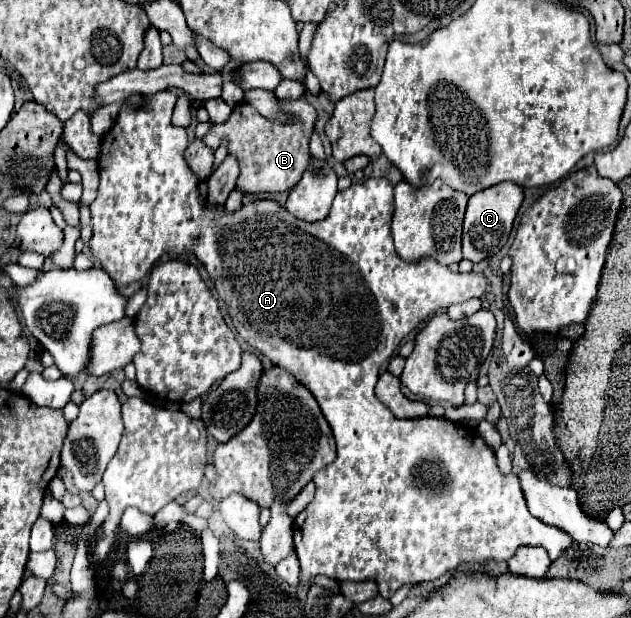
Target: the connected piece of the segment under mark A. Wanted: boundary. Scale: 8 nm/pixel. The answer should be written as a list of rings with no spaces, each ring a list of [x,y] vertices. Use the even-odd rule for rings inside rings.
[[[164,89],[164,91],[158,91],[154,95],[138,95],[138,97],[142,99],[142,103],[134,107],[130,101],[126,101],[122,105],[118,117],[114,119],[114,125],[110,127],[110,131],[102,135],[102,145],[100,145],[100,155],[98,155],[100,187],[98,187],[96,201],[90,205],[92,231],[94,231],[92,241],[90,241],[90,249],[92,249],[94,257],[100,261],[102,269],[118,285],[130,285],[134,281],[142,281],[154,269],[154,263],[158,263],[158,259],[164,253],[174,253],[174,251],[176,251],[176,255],[180,255],[184,251],[194,253],[196,259],[208,271],[210,279],[214,281],[216,291],[218,291],[220,299],[226,303],[228,315],[232,317],[232,323],[234,323],[236,331],[240,333],[240,337],[244,341],[248,341],[256,351],[266,355],[276,367],[294,375],[300,381],[300,385],[308,387],[312,391],[312,395],[316,397],[326,421],[332,427],[332,433],[334,433],[334,439],[336,439],[336,445],[338,445],[338,457],[336,457],[334,463],[326,465],[322,471],[318,471],[314,475],[312,481],[316,485],[316,495],[314,495],[312,503],[294,519],[294,527],[298,529],[298,533],[294,533],[294,549],[296,549],[296,555],[300,559],[300,589],[308,591],[312,587],[312,579],[318,577],[318,575],[324,575],[324,577],[334,579],[338,583],[374,579],[378,583],[380,595],[384,599],[390,599],[396,593],[396,589],[400,589],[406,583],[436,581],[444,573],[456,573],[464,565],[474,567],[474,565],[484,565],[488,561],[508,561],[520,545],[544,547],[552,561],[560,555],[560,551],[564,551],[566,547],[572,547],[574,541],[568,535],[564,535],[564,531],[560,531],[552,525],[540,523],[540,519],[536,519],[528,511],[528,505],[526,505],[524,493],[520,489],[518,477],[514,473],[502,475],[498,471],[494,451],[484,443],[484,439],[478,433],[474,433],[470,429],[464,429],[464,427],[460,427],[460,425],[456,425],[448,419],[436,419],[436,417],[396,419],[374,395],[374,385],[378,381],[378,367],[382,363],[388,363],[388,359],[392,357],[396,347],[400,347],[402,339],[410,331],[414,331],[420,323],[424,323],[428,317],[432,317],[436,311],[440,311],[448,305],[454,305],[454,303],[462,303],[470,297],[480,297],[486,291],[486,285],[488,285],[484,273],[474,273],[474,271],[456,273],[448,265],[440,265],[432,257],[424,257],[424,259],[418,259],[418,261],[404,261],[396,253],[396,249],[392,245],[392,235],[390,235],[390,221],[392,221],[392,211],[394,211],[392,185],[388,183],[388,179],[382,179],[382,177],[380,179],[370,177],[364,183],[354,183],[348,189],[338,191],[338,195],[334,197],[330,215],[322,221],[316,221],[316,223],[296,219],[282,205],[278,205],[274,199],[254,199],[250,203],[244,203],[236,211],[228,211],[224,205],[208,203],[208,199],[200,193],[200,177],[192,171],[192,167],[184,159],[184,151],[188,147],[186,129],[172,125],[172,111],[174,111],[174,105],[176,105],[176,99],[178,99],[176,93],[170,91],[170,89]]]

